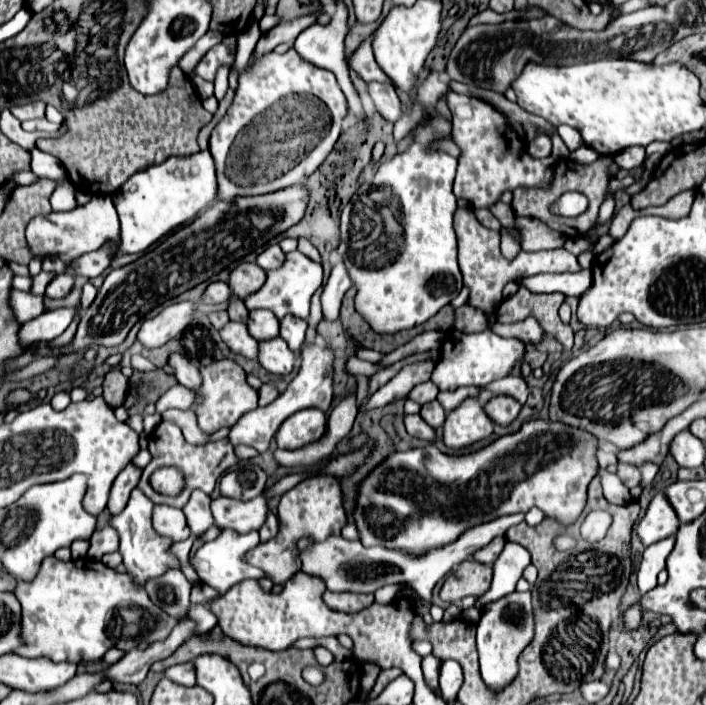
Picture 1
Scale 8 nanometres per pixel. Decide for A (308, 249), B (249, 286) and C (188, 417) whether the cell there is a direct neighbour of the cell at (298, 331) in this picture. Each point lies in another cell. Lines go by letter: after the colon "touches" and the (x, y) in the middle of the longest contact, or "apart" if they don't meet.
A: apart
B: apart
C: apart

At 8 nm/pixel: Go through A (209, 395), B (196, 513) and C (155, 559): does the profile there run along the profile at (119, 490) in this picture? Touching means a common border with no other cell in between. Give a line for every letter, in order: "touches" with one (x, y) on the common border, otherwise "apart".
A: apart
B: apart
C: touches (126, 504)

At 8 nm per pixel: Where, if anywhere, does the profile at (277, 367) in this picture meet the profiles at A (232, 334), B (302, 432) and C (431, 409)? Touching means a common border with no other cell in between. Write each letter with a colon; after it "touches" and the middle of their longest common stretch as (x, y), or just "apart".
A: touches (257, 350)
B: apart
C: apart

